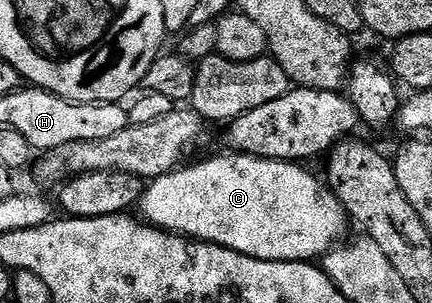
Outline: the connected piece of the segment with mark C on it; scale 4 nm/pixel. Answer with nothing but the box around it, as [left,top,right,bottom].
[140,152,348,262]

